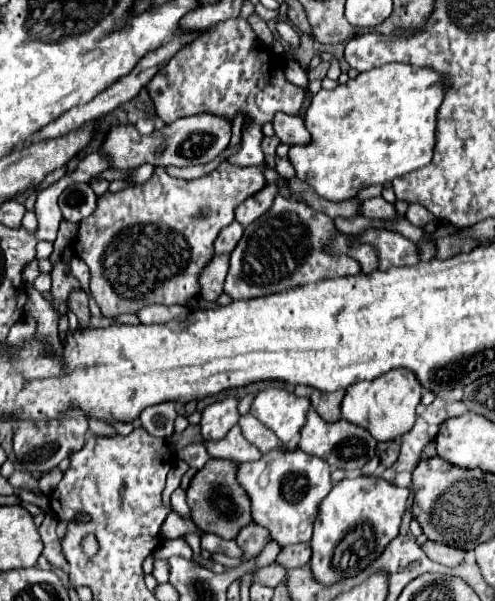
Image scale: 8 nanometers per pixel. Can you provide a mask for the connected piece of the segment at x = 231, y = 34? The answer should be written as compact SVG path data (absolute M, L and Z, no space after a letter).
M238 17L218 23L206 35L180 49L146 85L162 123L172 123L178 117L202 111L226 117L234 117L236 111L242 111L244 117L252 117L252 123L242 133L240 153L232 155L228 161L236 167L260 165L264 161L260 149L264 137L260 131L262 125L272 121L276 111L298 115L304 101L304 89L286 81L282 57L276 57L270 49L262 47L264 45L256 39L248 21Z

